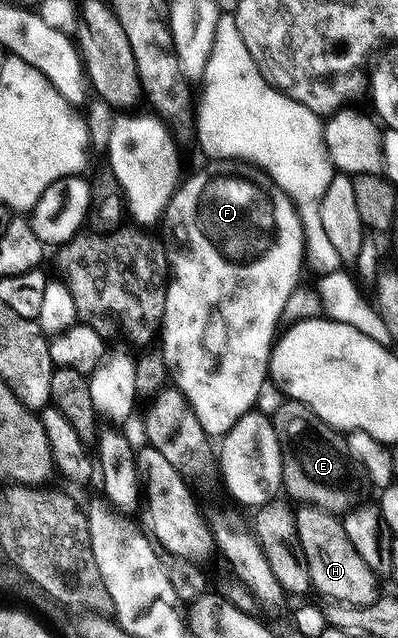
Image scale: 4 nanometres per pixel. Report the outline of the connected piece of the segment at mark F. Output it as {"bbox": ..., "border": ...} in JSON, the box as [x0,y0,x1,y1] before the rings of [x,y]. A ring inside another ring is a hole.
{"bbox":[160,160,306,438],"border":[[[214,160],[206,163],[210,164],[204,165],[199,172],[192,173],[190,177],[187,175],[179,183],[160,217],[160,225],[162,224],[160,236],[166,249],[166,263],[172,269],[172,275],[166,285],[166,301],[164,302],[164,314],[160,329],[160,344],[162,340],[160,351],[173,387],[178,388],[180,394],[184,396],[192,414],[196,414],[200,426],[204,426],[207,436],[221,438],[225,436],[226,432],[232,430],[232,426],[242,415],[257,405],[260,390],[268,383],[270,352],[276,343],[281,311],[284,310],[288,296],[295,288],[299,287],[298,275],[301,274],[302,268],[304,272],[306,239],[302,233],[302,223],[298,212],[294,209],[294,204],[288,198],[288,194],[284,194],[284,190],[280,190],[280,186],[272,183],[270,177],[261,168],[255,168],[253,164],[247,164],[241,160]]]}

